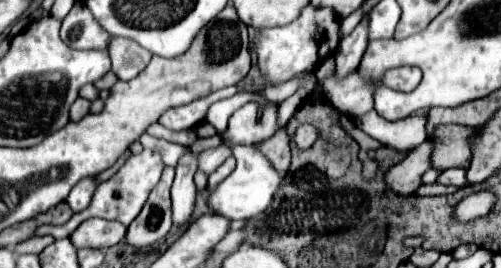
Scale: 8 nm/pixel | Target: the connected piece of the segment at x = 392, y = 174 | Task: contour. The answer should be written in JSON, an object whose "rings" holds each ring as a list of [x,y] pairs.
{"rings":[[[430,142],[414,148],[402,162],[384,174],[384,182],[394,194],[410,196],[420,186],[420,176],[430,168]]]}

